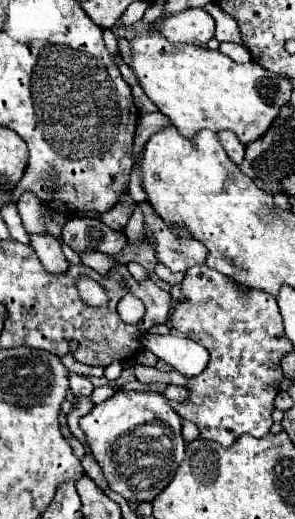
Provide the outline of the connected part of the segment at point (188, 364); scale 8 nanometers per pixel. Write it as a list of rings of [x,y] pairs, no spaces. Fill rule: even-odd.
[[[145,334],[141,346],[189,378],[201,374],[209,362],[207,350],[185,336]]]

